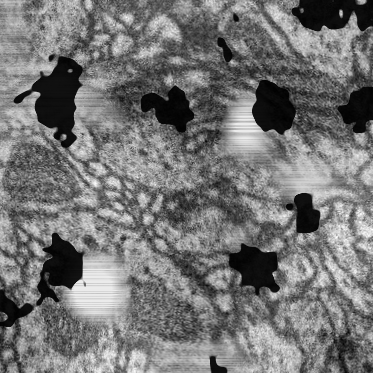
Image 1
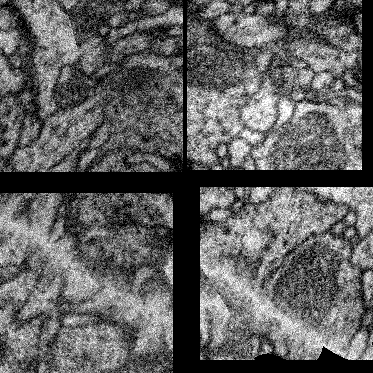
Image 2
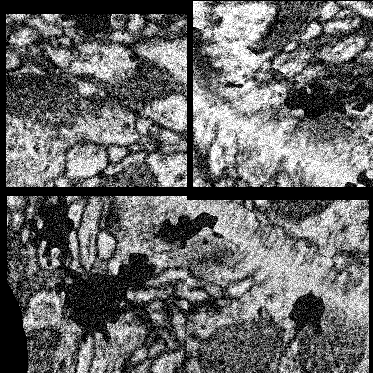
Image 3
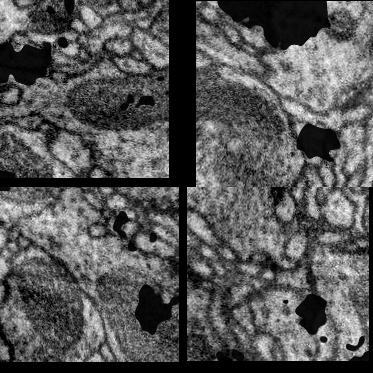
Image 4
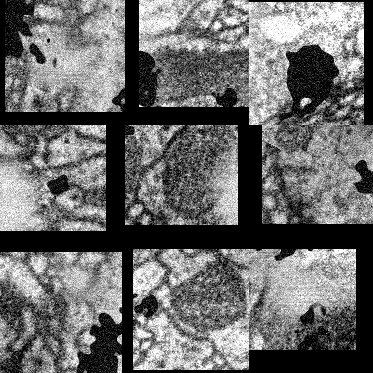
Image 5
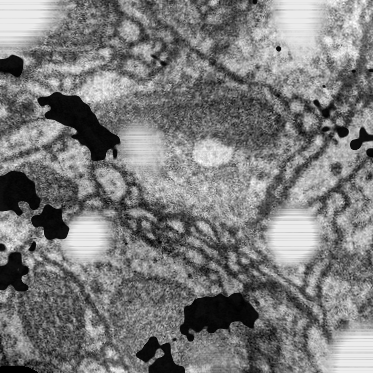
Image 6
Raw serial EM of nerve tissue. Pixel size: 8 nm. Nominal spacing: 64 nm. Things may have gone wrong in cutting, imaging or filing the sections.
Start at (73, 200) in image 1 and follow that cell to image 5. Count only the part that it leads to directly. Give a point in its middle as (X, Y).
(238, 308)

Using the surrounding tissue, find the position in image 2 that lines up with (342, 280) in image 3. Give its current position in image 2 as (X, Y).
(346, 234)

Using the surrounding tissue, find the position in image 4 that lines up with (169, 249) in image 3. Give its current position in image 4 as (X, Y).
(229, 218)

